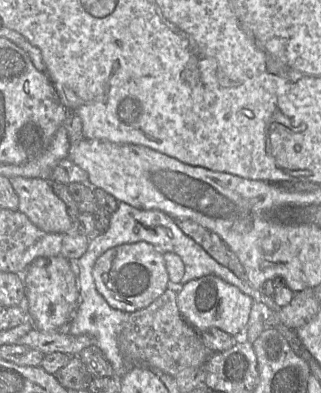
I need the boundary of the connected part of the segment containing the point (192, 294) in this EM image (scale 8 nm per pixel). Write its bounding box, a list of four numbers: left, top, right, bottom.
[177,275,254,338]

